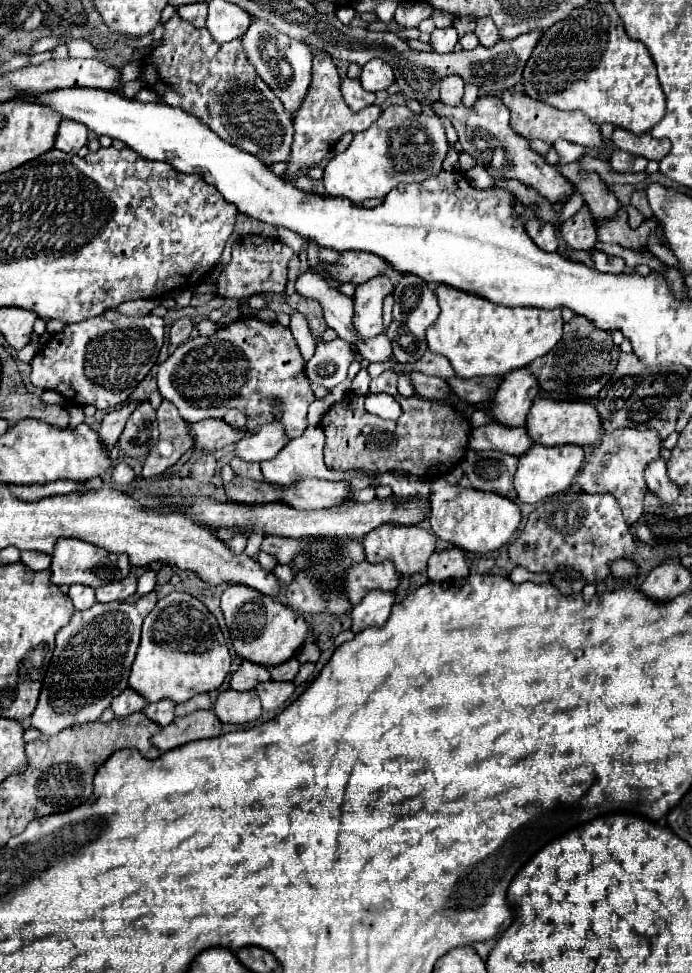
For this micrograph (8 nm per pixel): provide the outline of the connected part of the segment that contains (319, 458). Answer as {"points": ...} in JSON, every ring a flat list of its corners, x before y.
{"points":[[308,426,302,436,290,440,280,450,280,454,276,454,276,458,262,462,260,468,262,468,264,478,272,484,278,484,278,486,286,486,298,476,316,476,316,478,324,478,324,480,340,480,338,472,328,470,324,464,324,432,320,426]]}

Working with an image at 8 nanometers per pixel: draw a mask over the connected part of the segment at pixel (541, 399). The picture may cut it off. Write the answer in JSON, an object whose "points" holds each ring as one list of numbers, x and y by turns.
{"points":[[538,394,532,402,528,416,526,416,524,428,534,444,542,444,542,446,560,446,560,444,588,446,588,444,596,444,600,440,602,420,600,420,596,408,586,404,586,402,568,402,568,400,548,398,548,396]]}

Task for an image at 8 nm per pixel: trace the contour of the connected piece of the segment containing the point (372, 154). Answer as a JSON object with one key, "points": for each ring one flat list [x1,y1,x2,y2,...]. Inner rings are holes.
{"points":[[390,106,384,108,382,116,364,132,354,134,346,152,332,156,328,166,324,168,324,186,328,196,344,196,354,204,360,204,366,198,384,198,392,188,400,182,424,182,424,178,436,176,442,170,442,162,450,152,450,144,446,140,444,124,438,116,416,114,408,106]]}

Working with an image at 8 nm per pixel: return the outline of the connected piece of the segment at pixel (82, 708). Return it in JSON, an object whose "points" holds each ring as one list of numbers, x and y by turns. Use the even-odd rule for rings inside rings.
{"points":[[156,594,130,602,96,602,84,612,74,612,70,622,56,634,56,648,46,670,32,726,46,736,64,728,94,722,126,686,140,644,140,628,156,604]]}

